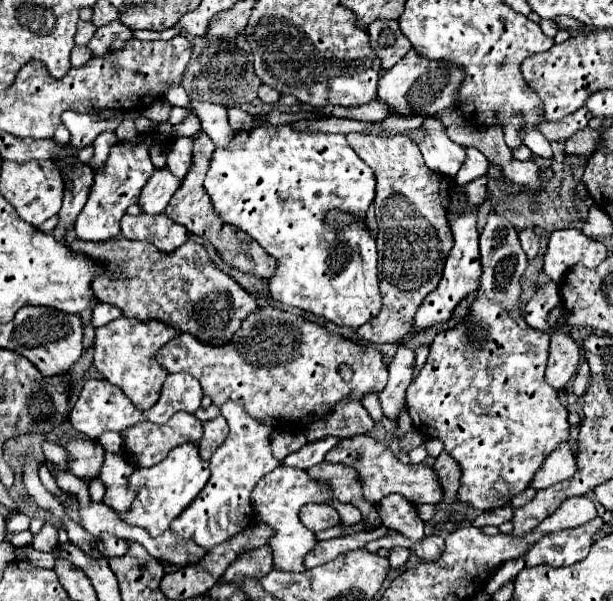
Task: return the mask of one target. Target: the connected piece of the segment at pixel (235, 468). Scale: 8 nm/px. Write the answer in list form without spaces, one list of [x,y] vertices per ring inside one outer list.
[[[227,401],[225,405],[219,407],[219,411],[229,423],[229,435],[211,457],[211,477],[205,489],[171,523],[171,531],[175,535],[191,539],[197,545],[205,547],[207,551],[219,545],[221,541],[231,539],[235,533],[243,531],[253,521],[253,509],[249,501],[251,491],[261,477],[265,477],[279,465],[279,461],[271,453],[273,429],[269,425],[249,417],[249,413],[245,413],[245,409],[241,409],[241,405],[235,401]]]

